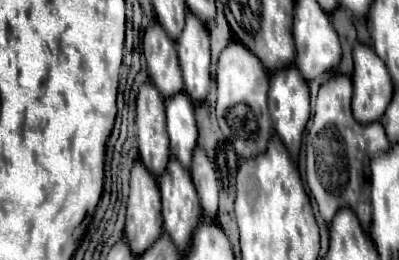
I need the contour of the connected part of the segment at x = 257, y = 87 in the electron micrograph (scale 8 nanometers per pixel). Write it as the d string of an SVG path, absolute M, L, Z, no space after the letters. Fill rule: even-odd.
M230 42L222 50L216 66L216 88L218 88L218 100L216 100L218 124L224 136L234 146L236 154L242 158L254 158L256 154L262 154L272 132L272 118L268 112L268 72L264 70L260 58L256 58L256 54L252 54L242 42ZM238 104L248 108L248 116L246 114L238 118L230 116L230 110Z

